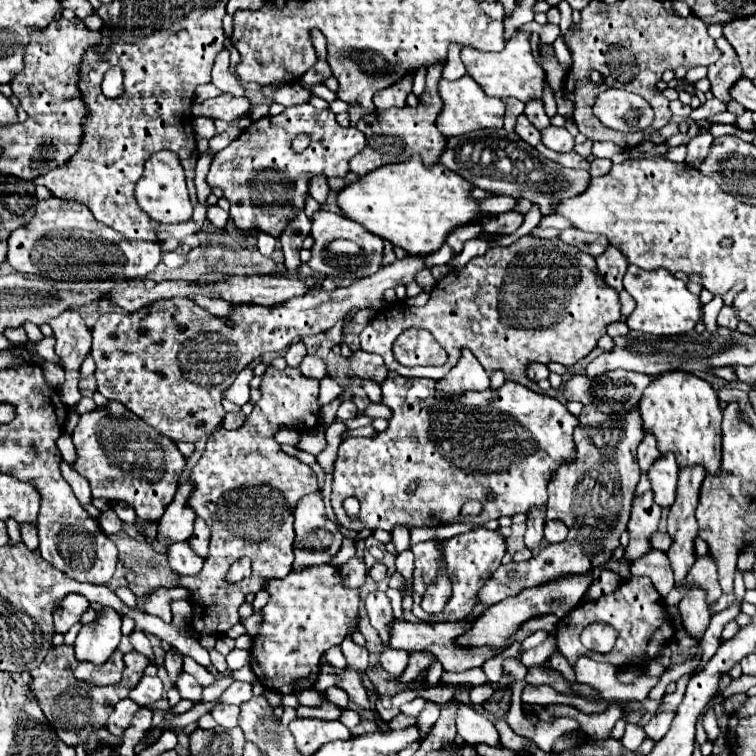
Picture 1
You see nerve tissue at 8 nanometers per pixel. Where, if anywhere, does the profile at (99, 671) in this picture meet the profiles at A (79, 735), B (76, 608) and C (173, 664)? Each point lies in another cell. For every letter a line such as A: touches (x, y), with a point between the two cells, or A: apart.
A: touches (99, 686)
B: apart
C: apart

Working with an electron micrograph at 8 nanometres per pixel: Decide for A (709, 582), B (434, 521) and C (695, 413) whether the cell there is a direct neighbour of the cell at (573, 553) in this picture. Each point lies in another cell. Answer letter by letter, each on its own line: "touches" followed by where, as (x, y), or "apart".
A: apart
B: touches (564, 463)
C: touches (641, 417)

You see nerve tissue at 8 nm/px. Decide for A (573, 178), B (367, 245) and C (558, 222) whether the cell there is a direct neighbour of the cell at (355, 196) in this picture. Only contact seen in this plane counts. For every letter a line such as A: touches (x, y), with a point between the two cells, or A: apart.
A: touches (458, 174)
B: touches (363, 226)
C: apart

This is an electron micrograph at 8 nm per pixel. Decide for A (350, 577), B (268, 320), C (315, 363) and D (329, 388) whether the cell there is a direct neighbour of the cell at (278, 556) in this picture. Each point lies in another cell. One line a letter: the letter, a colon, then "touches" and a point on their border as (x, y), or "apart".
A: apart
B: touches (212, 431)
C: touches (308, 376)
D: touches (318, 394)

